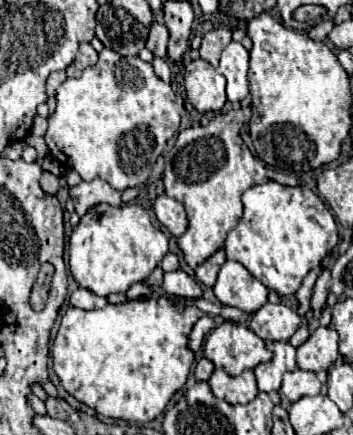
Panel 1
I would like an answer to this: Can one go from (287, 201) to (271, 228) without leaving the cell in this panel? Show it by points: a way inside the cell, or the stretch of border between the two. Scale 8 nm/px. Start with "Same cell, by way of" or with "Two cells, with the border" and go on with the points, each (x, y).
Same cell, by way of (283, 215)

